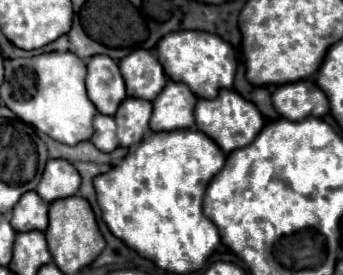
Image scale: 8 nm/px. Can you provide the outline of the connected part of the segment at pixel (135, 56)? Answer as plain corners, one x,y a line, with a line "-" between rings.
136,49
120,61
120,71
126,83
128,97
140,97
152,101
166,85
166,75
154,53

